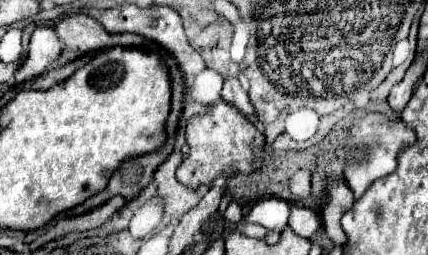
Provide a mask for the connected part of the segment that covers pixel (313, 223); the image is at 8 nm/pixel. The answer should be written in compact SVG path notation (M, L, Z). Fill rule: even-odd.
M292 205L292 211L290 211L290 227L300 237L312 239L320 231L322 225L320 225L320 217L312 209L306 209L306 207L300 207L300 205Z

